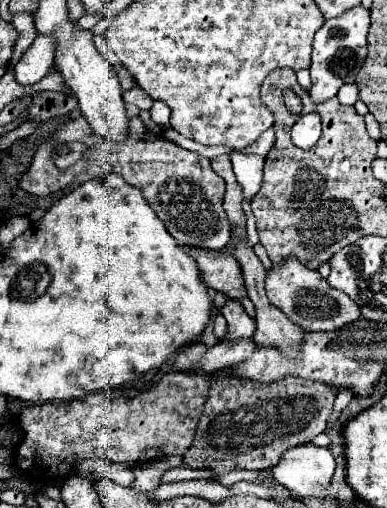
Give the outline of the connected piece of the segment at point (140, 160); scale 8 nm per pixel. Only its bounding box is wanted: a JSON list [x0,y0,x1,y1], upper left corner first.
[20,116,230,250]

